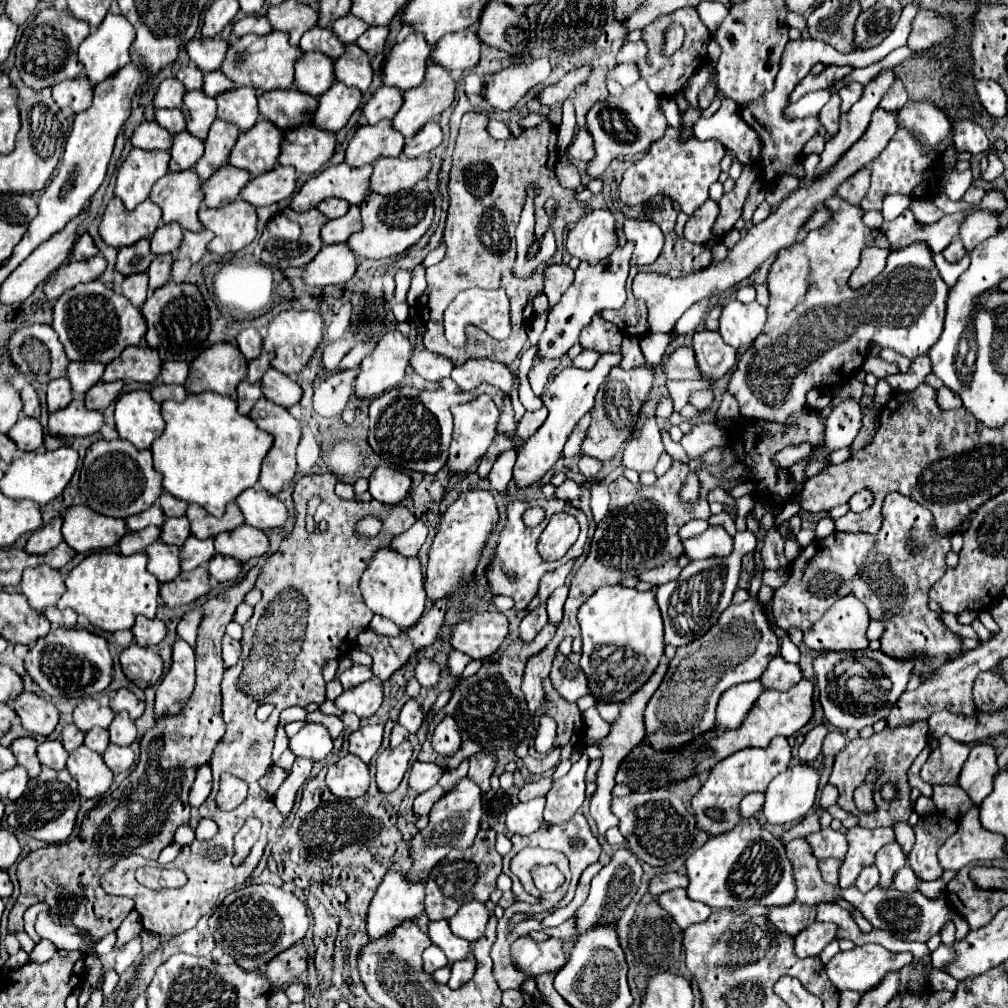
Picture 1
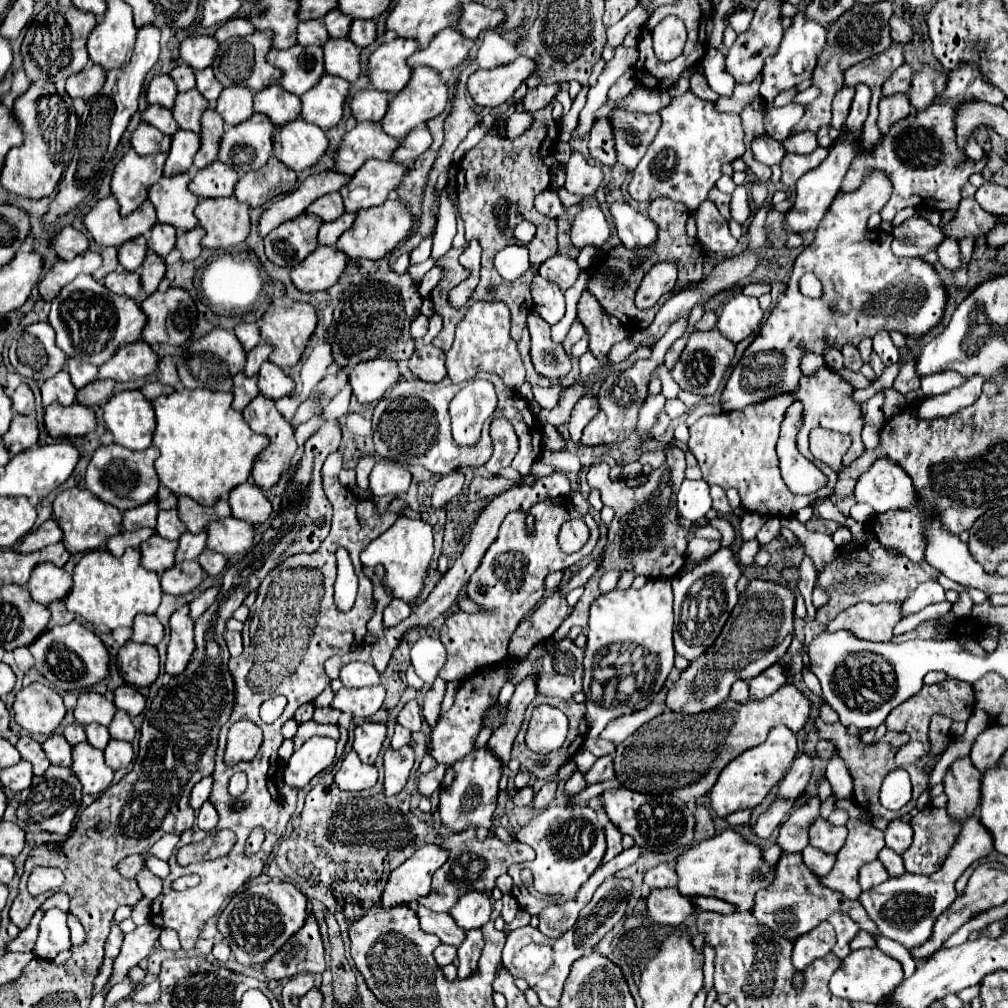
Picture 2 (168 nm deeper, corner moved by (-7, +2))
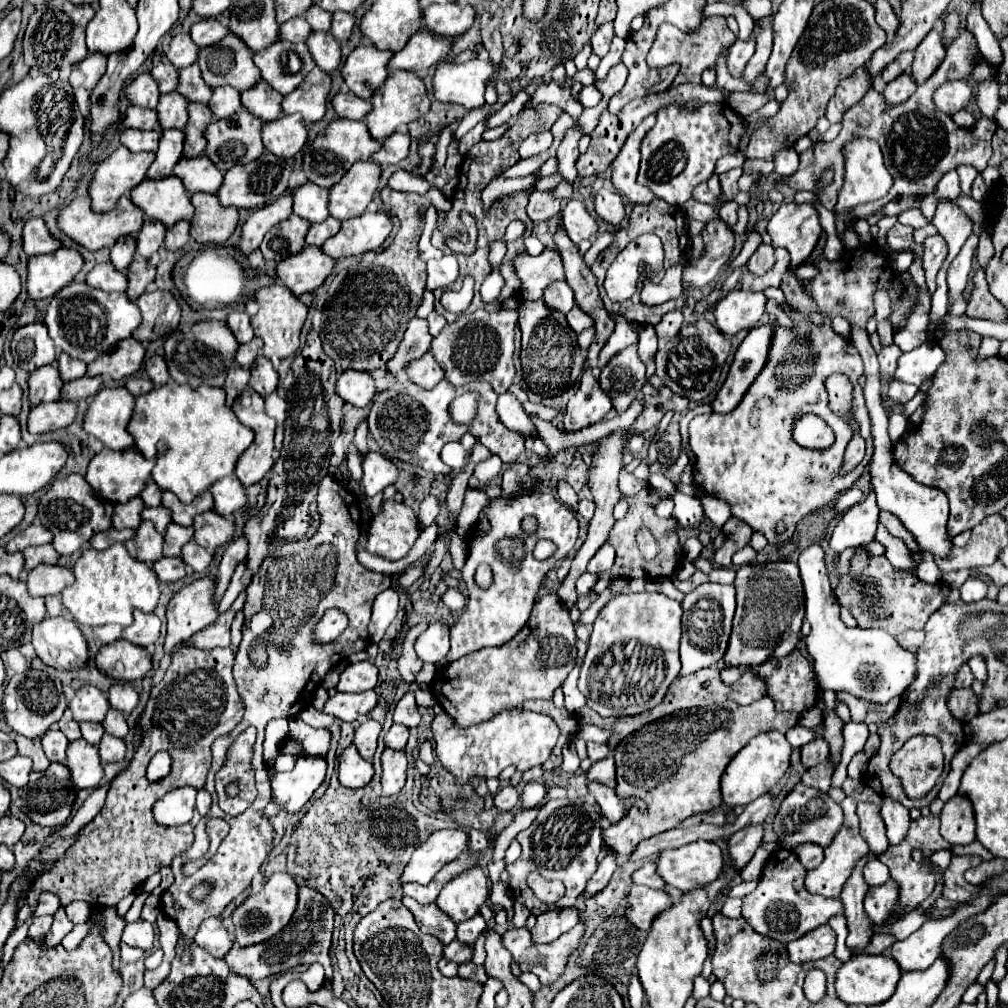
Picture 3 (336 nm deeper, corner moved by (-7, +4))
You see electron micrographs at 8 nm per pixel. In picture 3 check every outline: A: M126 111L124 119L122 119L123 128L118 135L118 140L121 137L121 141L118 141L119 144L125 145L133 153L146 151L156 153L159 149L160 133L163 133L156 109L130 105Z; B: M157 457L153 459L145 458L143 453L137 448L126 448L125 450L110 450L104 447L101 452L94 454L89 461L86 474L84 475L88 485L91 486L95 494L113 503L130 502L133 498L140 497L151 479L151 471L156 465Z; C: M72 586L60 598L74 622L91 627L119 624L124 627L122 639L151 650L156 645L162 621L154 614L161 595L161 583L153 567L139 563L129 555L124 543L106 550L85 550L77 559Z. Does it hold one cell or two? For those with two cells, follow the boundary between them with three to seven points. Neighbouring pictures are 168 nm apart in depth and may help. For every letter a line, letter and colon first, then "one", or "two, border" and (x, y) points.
A: two, border (123, 128), (131, 127), (160, 132)
B: one
C: two, border (153, 613), (136, 609), (132, 613), (131, 622), (124, 627)

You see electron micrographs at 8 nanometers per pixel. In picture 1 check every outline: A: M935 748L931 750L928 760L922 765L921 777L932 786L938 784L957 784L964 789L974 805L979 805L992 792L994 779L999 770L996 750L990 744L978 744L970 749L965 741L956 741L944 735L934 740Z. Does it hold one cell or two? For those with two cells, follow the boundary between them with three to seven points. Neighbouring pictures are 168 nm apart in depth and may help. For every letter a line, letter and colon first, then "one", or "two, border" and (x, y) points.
A: two, border (971, 749), (961, 765), (961, 770), (956, 780), (957, 783)

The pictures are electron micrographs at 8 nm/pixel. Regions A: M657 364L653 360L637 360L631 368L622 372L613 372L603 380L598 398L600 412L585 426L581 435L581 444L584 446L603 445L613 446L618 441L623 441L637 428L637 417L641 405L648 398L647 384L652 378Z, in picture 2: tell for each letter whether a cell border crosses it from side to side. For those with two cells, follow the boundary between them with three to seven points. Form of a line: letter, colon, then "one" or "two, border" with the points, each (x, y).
A: one

